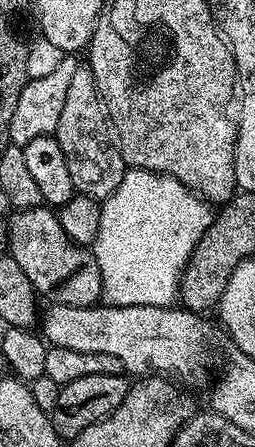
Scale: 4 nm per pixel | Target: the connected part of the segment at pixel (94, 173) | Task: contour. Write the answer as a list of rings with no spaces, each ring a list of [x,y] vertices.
[[[80,67],[76,75],[72,75],[68,99],[64,99],[64,107],[60,111],[56,136],[60,151],[64,151],[68,172],[72,175],[75,194],[101,203],[112,195],[112,191],[116,191],[116,187],[120,187],[120,179],[124,179],[128,166],[120,155],[118,142],[114,139],[106,109],[102,106],[94,76],[88,67]]]

